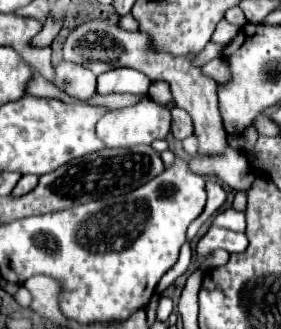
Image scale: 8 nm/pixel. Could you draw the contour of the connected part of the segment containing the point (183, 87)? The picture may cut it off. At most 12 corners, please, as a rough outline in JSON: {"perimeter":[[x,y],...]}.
{"perimeter":[[106,21],[76,27],[64,59],[168,81],[198,155],[224,153],[216,81],[192,57],[148,53],[148,35]]}

